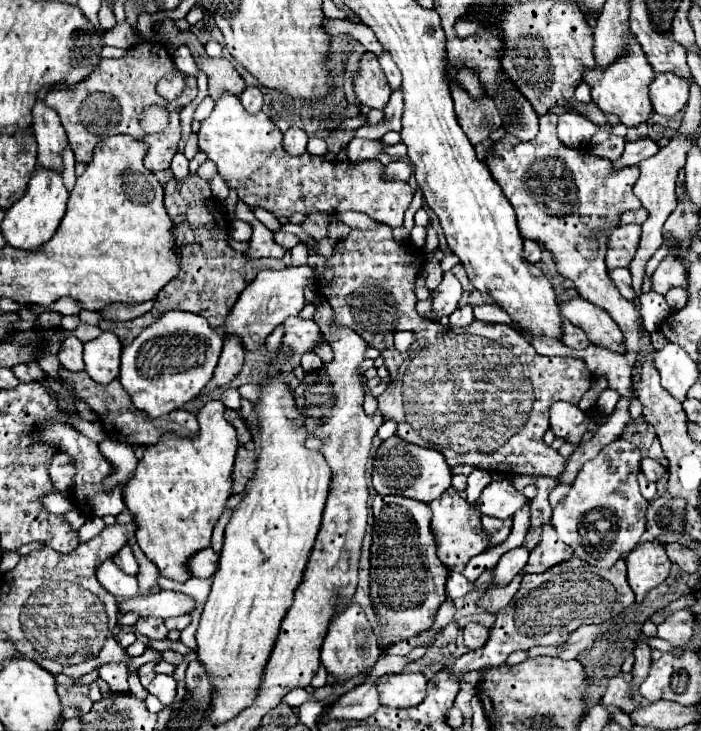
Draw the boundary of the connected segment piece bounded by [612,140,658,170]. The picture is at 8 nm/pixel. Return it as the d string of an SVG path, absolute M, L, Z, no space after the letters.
M636 140L636 142L626 142L626 148L622 152L622 156L612 162L612 170L622 170L628 166L636 166L638 162L650 158L656 154L656 144L652 140Z

